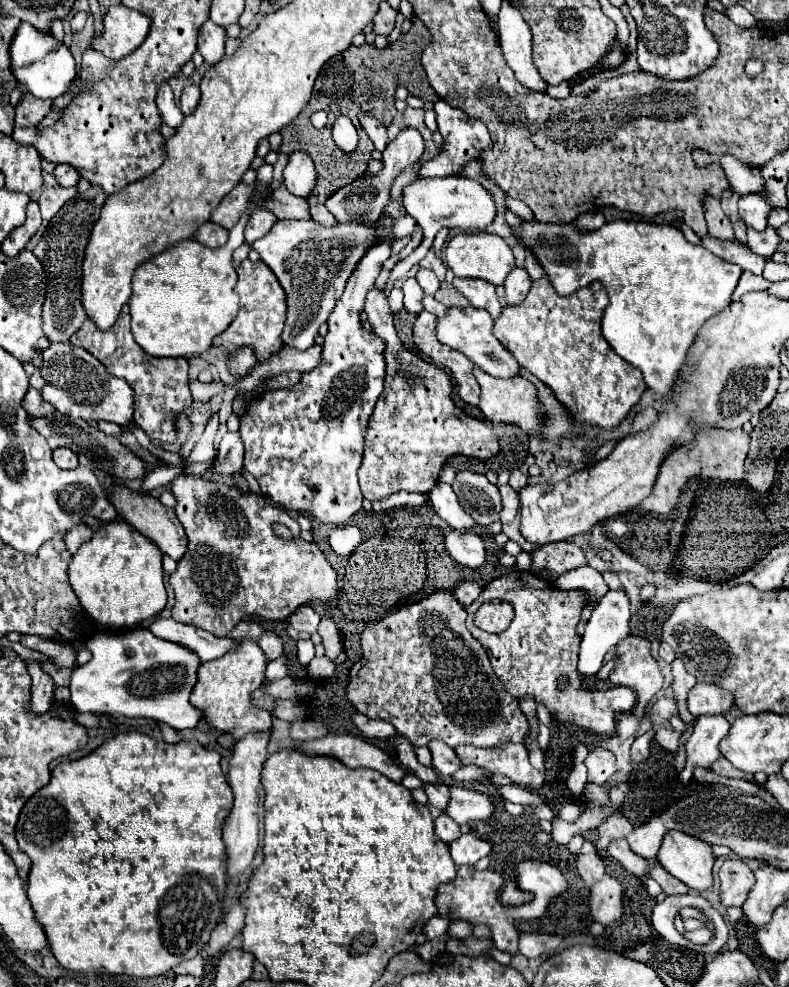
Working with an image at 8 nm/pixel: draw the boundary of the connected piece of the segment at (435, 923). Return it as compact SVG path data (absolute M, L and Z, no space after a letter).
M436 914L434 918L430 918L428 920L428 924L424 926L424 934L426 934L426 938L438 938L438 936L442 936L446 930L448 930L448 924L450 924L450 916L440 916L440 914Z

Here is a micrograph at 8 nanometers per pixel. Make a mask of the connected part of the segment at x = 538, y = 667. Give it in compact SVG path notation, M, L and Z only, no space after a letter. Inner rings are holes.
M514 570L508 576L492 580L476 602L472 602L466 618L466 626L472 636L484 646L490 656L494 674L504 684L506 692L514 698L532 694L538 704L546 704L550 714L564 726L578 726L592 730L596 734L616 732L616 714L630 712L636 704L636 694L628 688L610 690L586 690L576 672L580 638L576 634L576 624L584 608L584 594L580 590L558 590L550 582L534 576L532 572ZM488 600L506 600L516 608L516 618L508 630L500 634L490 634L474 626L476 610Z

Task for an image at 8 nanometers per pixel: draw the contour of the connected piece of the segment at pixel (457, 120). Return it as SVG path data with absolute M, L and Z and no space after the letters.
M438 100L434 104L434 112L436 112L436 120L438 120L438 128L440 134L444 138L444 152L438 154L434 160L426 162L420 170L420 178L430 178L430 176L448 176L448 174L456 174L468 160L476 160L480 156L482 150L486 150L490 146L490 136L488 136L488 128L478 120L468 116L464 110L460 108L452 108L448 104L444 104L444 100Z

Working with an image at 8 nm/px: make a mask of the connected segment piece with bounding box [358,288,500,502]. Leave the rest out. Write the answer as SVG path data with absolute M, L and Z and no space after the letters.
M372 288L368 292L364 312L376 334L388 342L388 376L384 392L368 422L364 462L358 472L364 498L374 502L400 490L428 494L448 456L462 454L476 460L490 460L496 456L500 452L498 436L484 422L462 414L462 410L452 402L450 376L442 368L436 368L408 352L398 340L394 316L382 290Z

